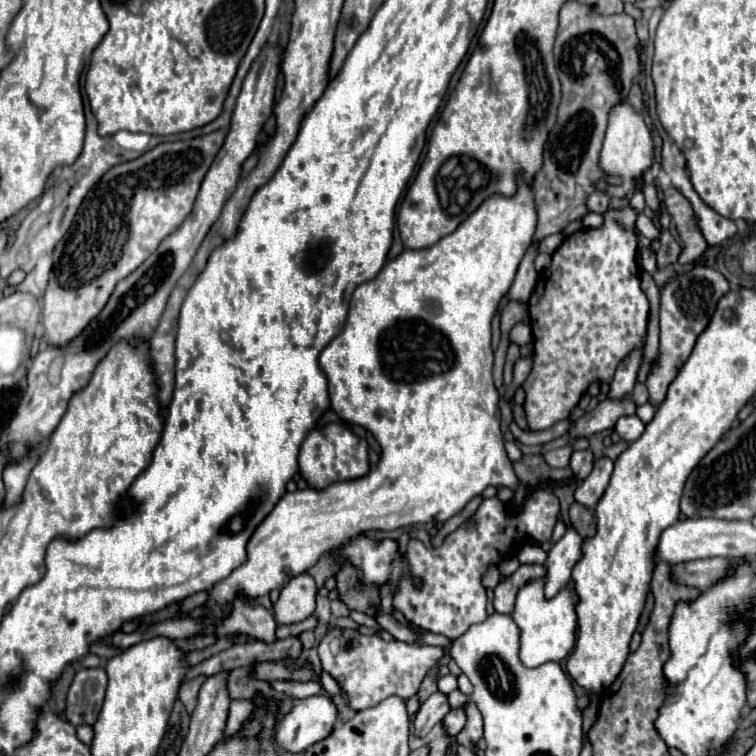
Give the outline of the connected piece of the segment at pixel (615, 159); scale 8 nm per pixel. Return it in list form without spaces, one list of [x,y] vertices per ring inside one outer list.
[[[629,102],[627,104],[617,104],[611,110],[611,120],[609,128],[603,140],[603,150],[601,150],[601,168],[607,174],[619,176],[619,178],[633,178],[639,180],[653,164],[653,140],[649,134],[649,128],[643,122],[643,116],[637,114]]]

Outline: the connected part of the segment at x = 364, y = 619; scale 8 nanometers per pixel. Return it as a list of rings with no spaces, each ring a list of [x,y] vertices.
[[[350,611],[350,617],[359,625],[370,628],[381,628],[374,617],[367,616],[361,612]]]

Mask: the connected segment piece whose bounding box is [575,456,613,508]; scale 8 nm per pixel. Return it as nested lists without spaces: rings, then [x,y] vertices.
[[[603,456],[599,460],[595,460],[595,466],[593,466],[593,472],[581,482],[581,486],[575,490],[575,500],[587,508],[595,508],[599,498],[603,496],[603,492],[607,490],[609,486],[609,480],[611,480],[611,474],[613,474],[613,462]]]

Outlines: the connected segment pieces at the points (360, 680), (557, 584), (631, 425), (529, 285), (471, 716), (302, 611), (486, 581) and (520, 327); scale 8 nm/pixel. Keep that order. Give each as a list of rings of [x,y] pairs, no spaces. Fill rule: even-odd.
[[[327,630],[319,644],[319,658],[323,670],[329,672],[343,690],[345,704],[351,710],[363,710],[391,694],[411,698],[425,674],[443,658],[441,648],[417,648],[405,642],[385,642],[379,636],[363,636],[357,630]],[[347,668],[347,674],[345,674]]]
[[[575,526],[567,528],[565,536],[553,544],[547,556],[547,584],[545,584],[545,596],[553,598],[559,588],[571,580],[571,570],[573,566],[581,560],[583,556],[583,542],[585,538],[575,530]]]
[[[621,416],[615,424],[615,430],[623,440],[635,442],[643,434],[645,424],[639,420],[639,416]]]
[[[531,244],[529,252],[525,254],[525,258],[521,260],[519,264],[519,270],[517,270],[517,276],[507,292],[507,298],[509,302],[521,302],[521,304],[527,304],[533,288],[535,288],[535,282],[537,282],[537,272],[533,268],[533,260],[537,256],[537,246]]]
[[[469,702],[469,706],[467,706],[467,724],[465,724],[463,732],[459,732],[457,742],[467,746],[467,748],[473,748],[479,742],[481,736],[483,736],[483,718],[481,718],[477,706],[473,702]]]
[[[307,574],[295,576],[273,604],[273,616],[277,624],[297,624],[315,612],[315,580]]]
[[[493,564],[493,566],[487,568],[481,584],[483,584],[485,588],[495,588],[497,584],[499,584],[499,568],[497,568],[497,564]]]
[[[515,324],[515,326],[511,328],[511,332],[509,332],[509,340],[515,342],[515,344],[521,344],[521,346],[527,344],[527,342],[531,342],[533,336],[531,336],[529,324]]]

